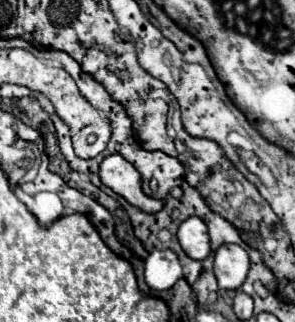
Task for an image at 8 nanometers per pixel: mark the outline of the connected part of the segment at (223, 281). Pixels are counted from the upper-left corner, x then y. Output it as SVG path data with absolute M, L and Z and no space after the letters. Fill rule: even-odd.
M223 244L215 252L213 272L215 272L219 288L237 290L249 272L249 256L245 248L237 244Z

